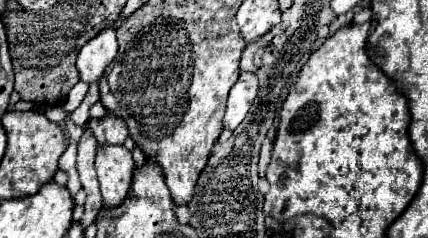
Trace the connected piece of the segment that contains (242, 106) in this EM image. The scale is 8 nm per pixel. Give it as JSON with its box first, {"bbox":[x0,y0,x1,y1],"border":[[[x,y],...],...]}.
{"bbox":[224,73,258,131],"border":[[[240,73],[240,79],[236,81],[236,85],[232,87],[230,97],[228,97],[228,107],[226,107],[226,115],[224,115],[224,129],[234,131],[242,123],[242,119],[250,111],[252,101],[256,99],[256,91],[258,91],[256,75]]]}

